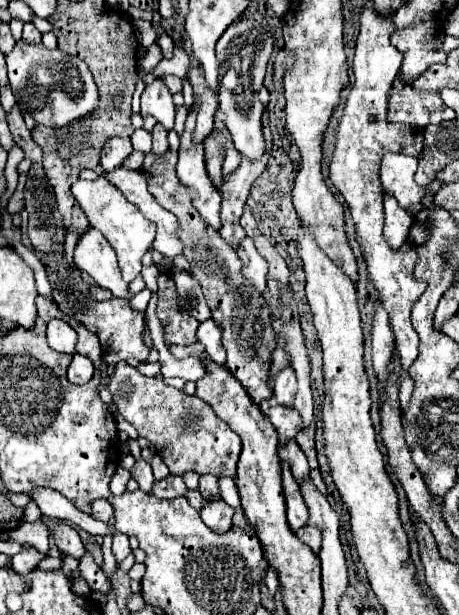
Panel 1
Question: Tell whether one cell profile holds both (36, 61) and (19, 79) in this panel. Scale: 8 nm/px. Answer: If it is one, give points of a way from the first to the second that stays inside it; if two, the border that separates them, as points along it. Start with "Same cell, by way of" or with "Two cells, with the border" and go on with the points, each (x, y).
Same cell, by way of (24, 67)

